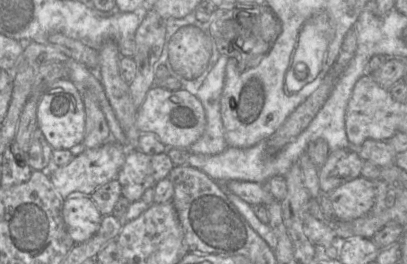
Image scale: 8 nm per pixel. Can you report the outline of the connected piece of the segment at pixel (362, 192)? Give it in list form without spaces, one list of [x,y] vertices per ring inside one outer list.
[[[362,176],[325,193],[332,203],[337,217],[351,221],[365,215],[375,201],[373,181]]]

